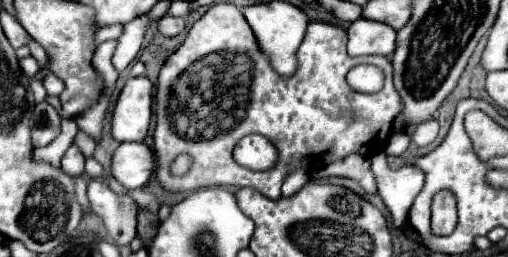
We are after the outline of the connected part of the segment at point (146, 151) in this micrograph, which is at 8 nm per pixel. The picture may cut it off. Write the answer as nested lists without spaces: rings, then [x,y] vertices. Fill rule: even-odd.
[[[144,142],[120,144],[112,158],[112,176],[124,188],[144,188],[156,170],[154,152]]]

